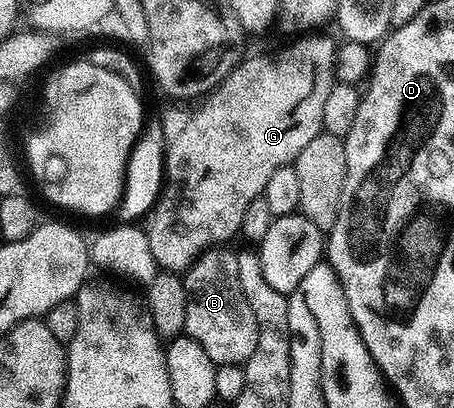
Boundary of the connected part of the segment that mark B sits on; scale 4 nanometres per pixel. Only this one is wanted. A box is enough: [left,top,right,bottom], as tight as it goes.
[184,244,256,366]

